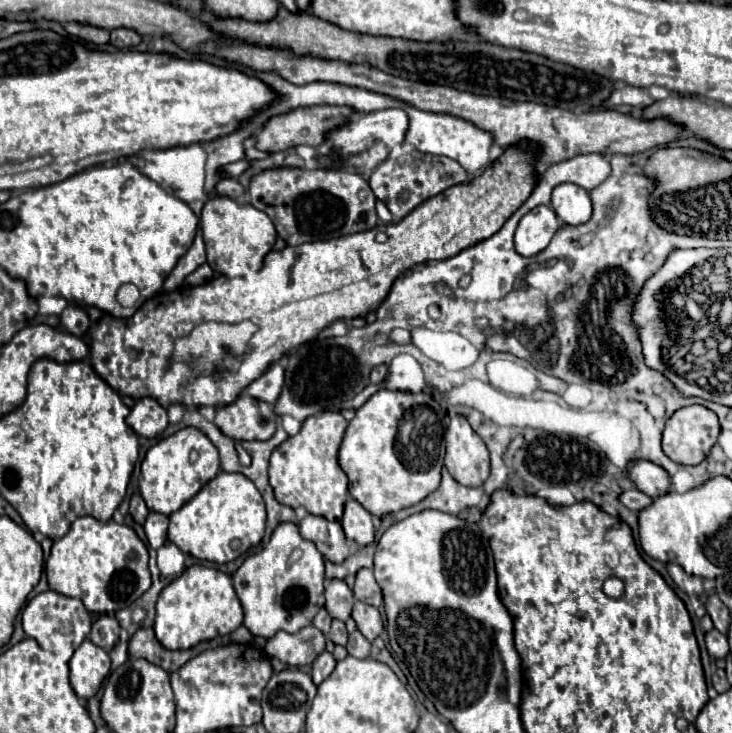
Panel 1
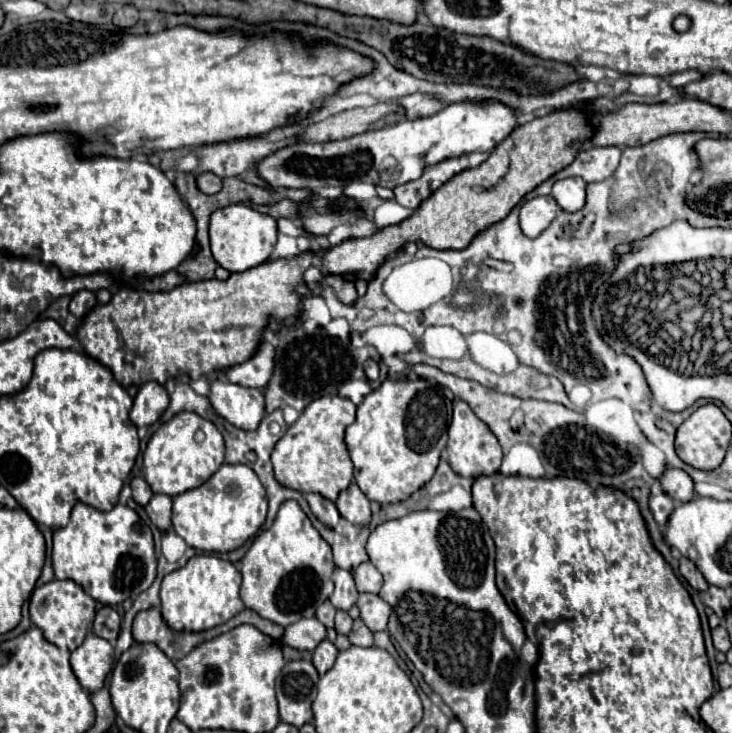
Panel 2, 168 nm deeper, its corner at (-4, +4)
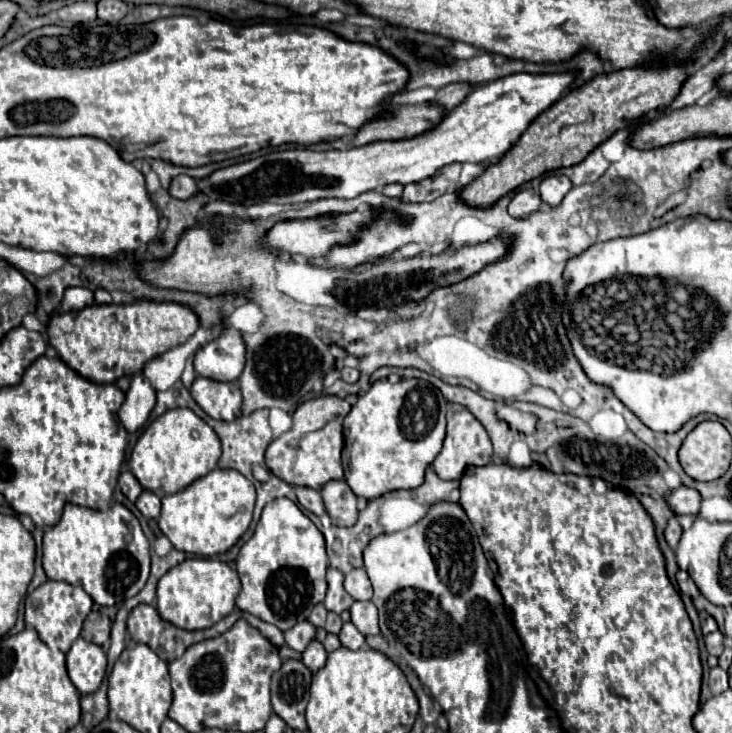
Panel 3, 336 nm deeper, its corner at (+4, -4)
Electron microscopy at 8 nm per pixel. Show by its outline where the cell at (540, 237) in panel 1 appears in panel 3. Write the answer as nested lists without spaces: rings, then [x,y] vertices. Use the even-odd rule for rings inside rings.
[[[521,190],[513,196],[509,204],[509,214],[517,220],[529,218],[533,212],[537,212],[541,206],[541,196],[535,190]]]

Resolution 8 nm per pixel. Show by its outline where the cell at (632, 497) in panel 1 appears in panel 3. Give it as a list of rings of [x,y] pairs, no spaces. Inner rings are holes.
[[[673,516],[673,518],[669,518],[669,522],[667,522],[667,526],[665,526],[665,540],[667,540],[667,544],[675,550],[679,538],[681,538],[681,526],[679,526],[677,518]]]

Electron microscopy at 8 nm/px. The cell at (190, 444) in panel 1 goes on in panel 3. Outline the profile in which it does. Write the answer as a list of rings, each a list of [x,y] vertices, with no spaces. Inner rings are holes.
[[[175,408],[153,420],[141,434],[131,452],[129,470],[139,480],[143,490],[163,498],[185,490],[189,484],[209,474],[217,466],[219,458],[221,442],[213,428],[195,416],[189,408]]]

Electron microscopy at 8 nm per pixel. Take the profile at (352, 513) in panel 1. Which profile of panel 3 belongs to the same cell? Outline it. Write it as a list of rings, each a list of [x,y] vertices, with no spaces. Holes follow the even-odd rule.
[[[333,480],[321,490],[325,510],[337,526],[353,526],[357,522],[357,496],[345,480]]]

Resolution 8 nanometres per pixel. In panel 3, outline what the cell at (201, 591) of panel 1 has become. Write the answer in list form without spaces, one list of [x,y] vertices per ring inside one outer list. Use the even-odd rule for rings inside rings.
[[[187,558],[171,568],[157,584],[157,612],[165,622],[183,630],[211,628],[235,610],[235,596],[241,590],[237,572],[219,560]]]

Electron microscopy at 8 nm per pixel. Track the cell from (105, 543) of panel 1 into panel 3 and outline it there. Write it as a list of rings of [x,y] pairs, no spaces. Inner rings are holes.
[[[65,504],[59,524],[45,530],[43,570],[49,580],[81,584],[95,604],[115,606],[143,590],[149,578],[149,542],[135,514],[123,504],[105,512]]]

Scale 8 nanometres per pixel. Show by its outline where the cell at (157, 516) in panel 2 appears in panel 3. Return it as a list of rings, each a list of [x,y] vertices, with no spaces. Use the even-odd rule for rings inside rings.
[[[145,490],[145,492],[137,498],[135,506],[137,506],[137,510],[139,510],[147,520],[153,520],[153,518],[157,520],[159,514],[161,514],[161,500],[159,500],[153,492],[149,492],[149,490]]]

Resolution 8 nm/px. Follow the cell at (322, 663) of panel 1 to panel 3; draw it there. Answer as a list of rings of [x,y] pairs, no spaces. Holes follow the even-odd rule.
[[[313,640],[309,646],[307,646],[307,650],[303,652],[303,660],[301,660],[313,674],[317,674],[323,666],[325,666],[325,662],[327,662],[327,652],[325,652],[325,648],[323,648],[323,644],[321,642],[317,642],[317,640]]]

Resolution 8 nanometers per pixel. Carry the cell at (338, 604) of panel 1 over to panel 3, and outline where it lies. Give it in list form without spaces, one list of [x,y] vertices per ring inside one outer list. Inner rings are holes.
[[[335,568],[327,570],[327,596],[323,604],[329,612],[335,612],[335,614],[349,610],[353,604],[353,598],[343,588],[343,574]]]

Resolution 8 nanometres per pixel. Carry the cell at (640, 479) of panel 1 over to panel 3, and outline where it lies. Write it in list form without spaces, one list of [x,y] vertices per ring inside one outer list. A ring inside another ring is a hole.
[[[679,486],[679,488],[671,490],[667,496],[667,504],[671,506],[671,510],[675,514],[695,516],[695,514],[699,514],[699,502],[701,502],[699,492],[689,486]]]

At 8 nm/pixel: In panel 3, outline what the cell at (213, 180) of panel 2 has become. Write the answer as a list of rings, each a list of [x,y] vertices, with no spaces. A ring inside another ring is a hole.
[[[177,176],[171,186],[169,186],[169,192],[173,198],[179,198],[179,200],[189,200],[191,196],[195,196],[199,192],[197,188],[197,180],[191,178],[191,176]]]

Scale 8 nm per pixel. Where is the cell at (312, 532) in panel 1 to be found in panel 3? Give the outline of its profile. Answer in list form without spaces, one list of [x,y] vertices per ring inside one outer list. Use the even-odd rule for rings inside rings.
[[[295,488],[295,494],[297,494],[297,500],[303,508],[307,508],[309,512],[317,514],[317,516],[323,516],[325,514],[325,506],[323,506],[323,498],[317,490],[311,490],[311,488]]]

